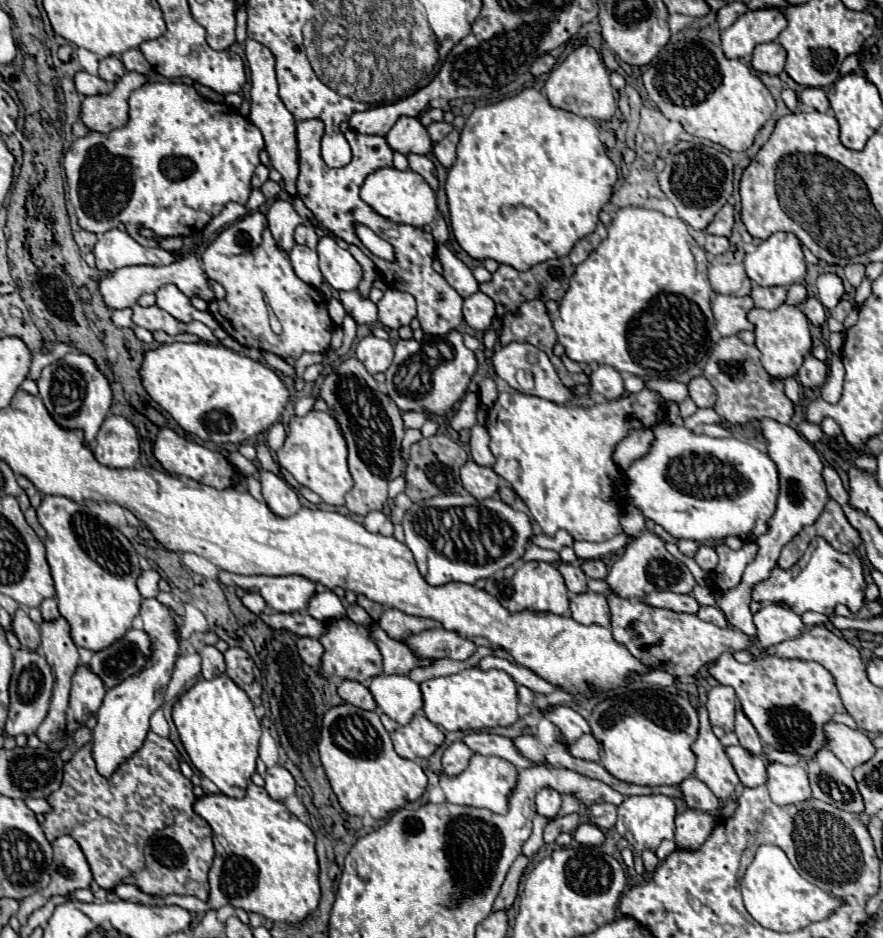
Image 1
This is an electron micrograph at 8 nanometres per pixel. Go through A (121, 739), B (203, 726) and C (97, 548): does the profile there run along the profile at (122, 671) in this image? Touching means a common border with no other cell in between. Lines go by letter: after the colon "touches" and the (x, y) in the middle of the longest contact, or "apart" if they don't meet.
A: touches (145, 662)
B: apart
C: touches (114, 641)

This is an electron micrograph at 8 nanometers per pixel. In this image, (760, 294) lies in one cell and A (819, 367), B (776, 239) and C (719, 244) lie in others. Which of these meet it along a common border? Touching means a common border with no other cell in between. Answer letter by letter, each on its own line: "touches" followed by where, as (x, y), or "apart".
A: apart
B: touches (770, 285)
C: apart

